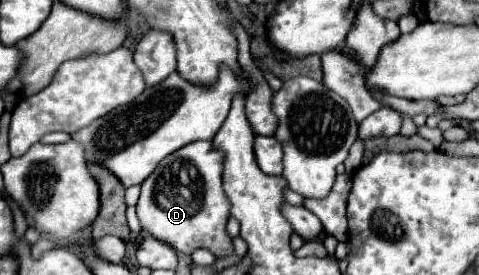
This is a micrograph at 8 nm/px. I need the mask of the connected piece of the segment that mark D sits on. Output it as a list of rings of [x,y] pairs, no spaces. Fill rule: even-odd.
[[[199,140],[179,148],[161,160],[141,186],[137,216],[145,232],[173,246],[177,252],[191,254],[195,248],[207,248],[217,258],[233,252],[231,238],[225,232],[229,220],[229,200],[221,188],[221,160],[225,154],[211,140]]]

